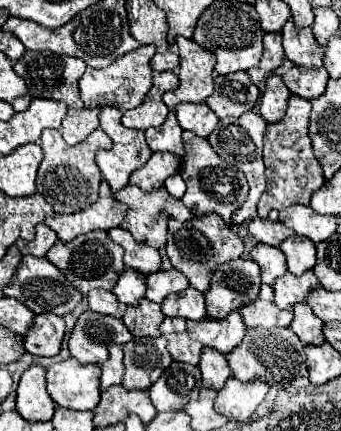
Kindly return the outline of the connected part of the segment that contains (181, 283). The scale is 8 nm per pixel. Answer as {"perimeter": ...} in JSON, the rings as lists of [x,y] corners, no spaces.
{"perimeter":[[[177,269],[157,271],[157,273],[147,275],[147,293],[145,293],[145,297],[149,301],[161,303],[169,293],[179,293],[187,287],[189,287],[187,277],[183,273],[179,273]]]}

